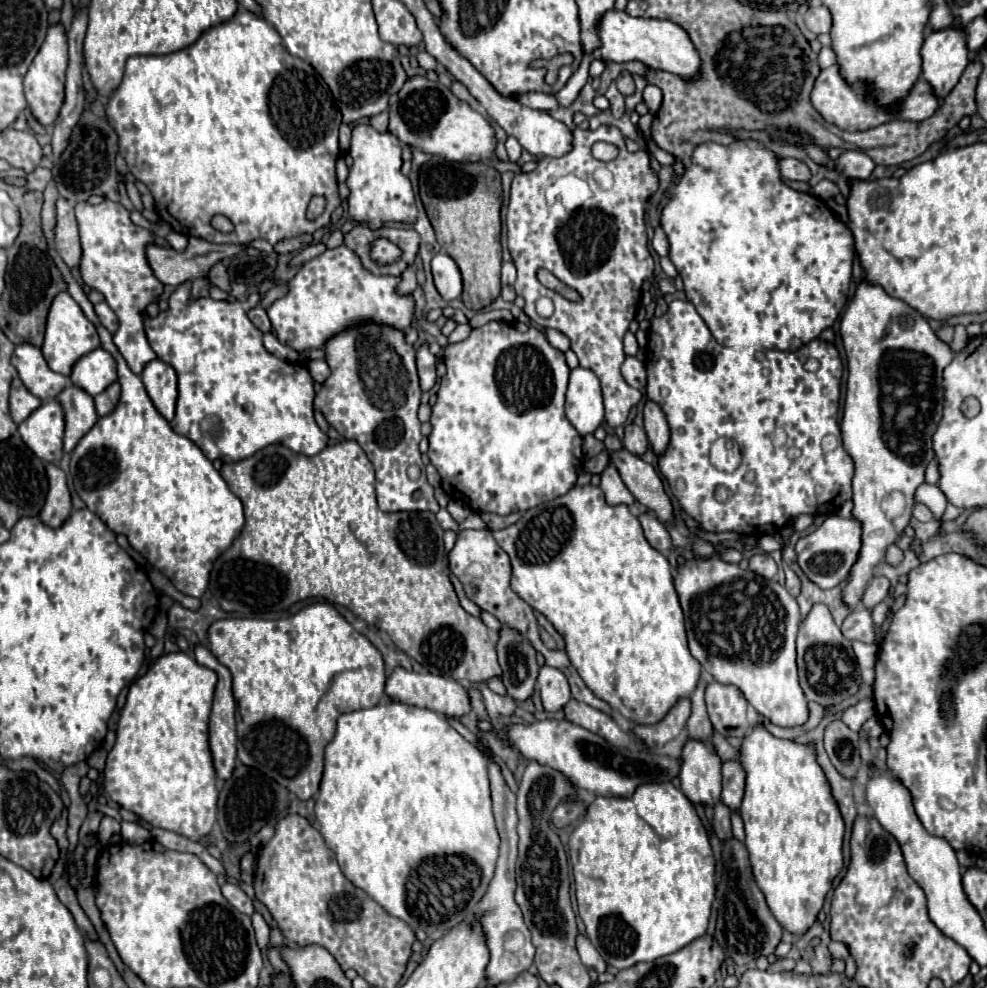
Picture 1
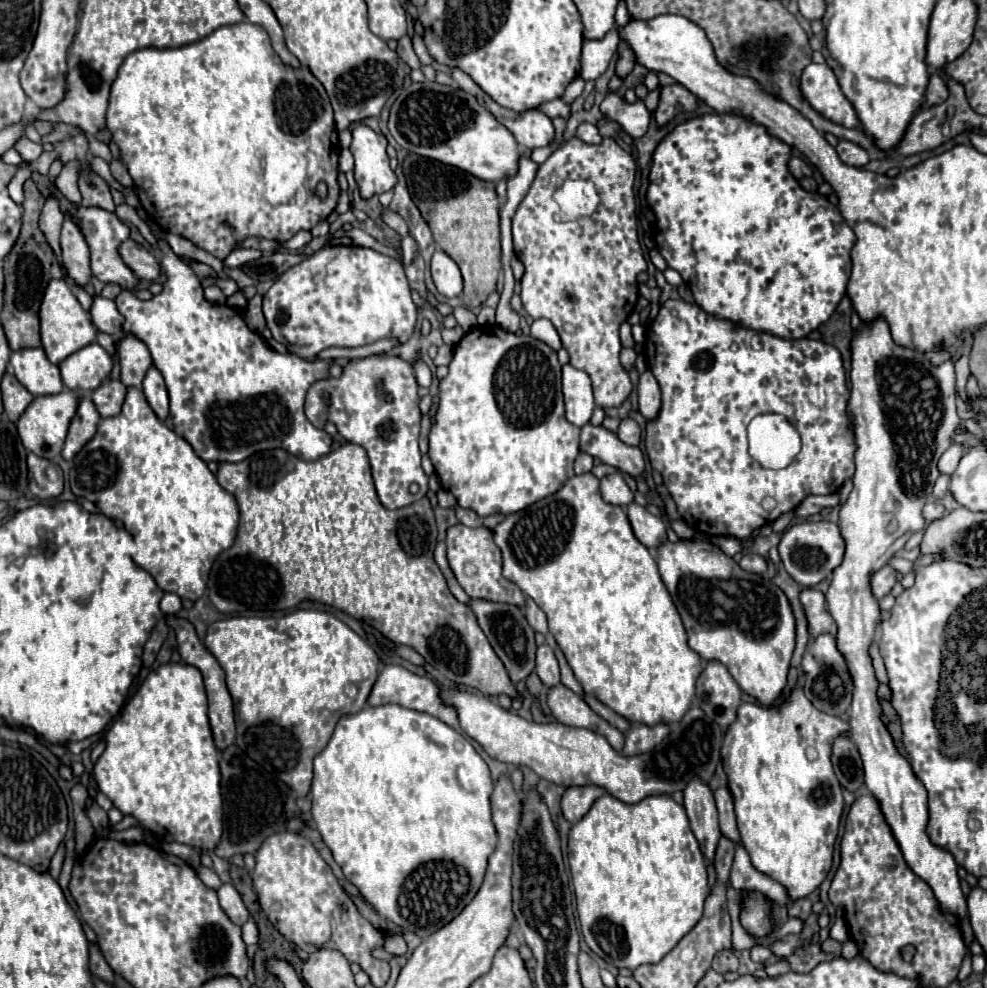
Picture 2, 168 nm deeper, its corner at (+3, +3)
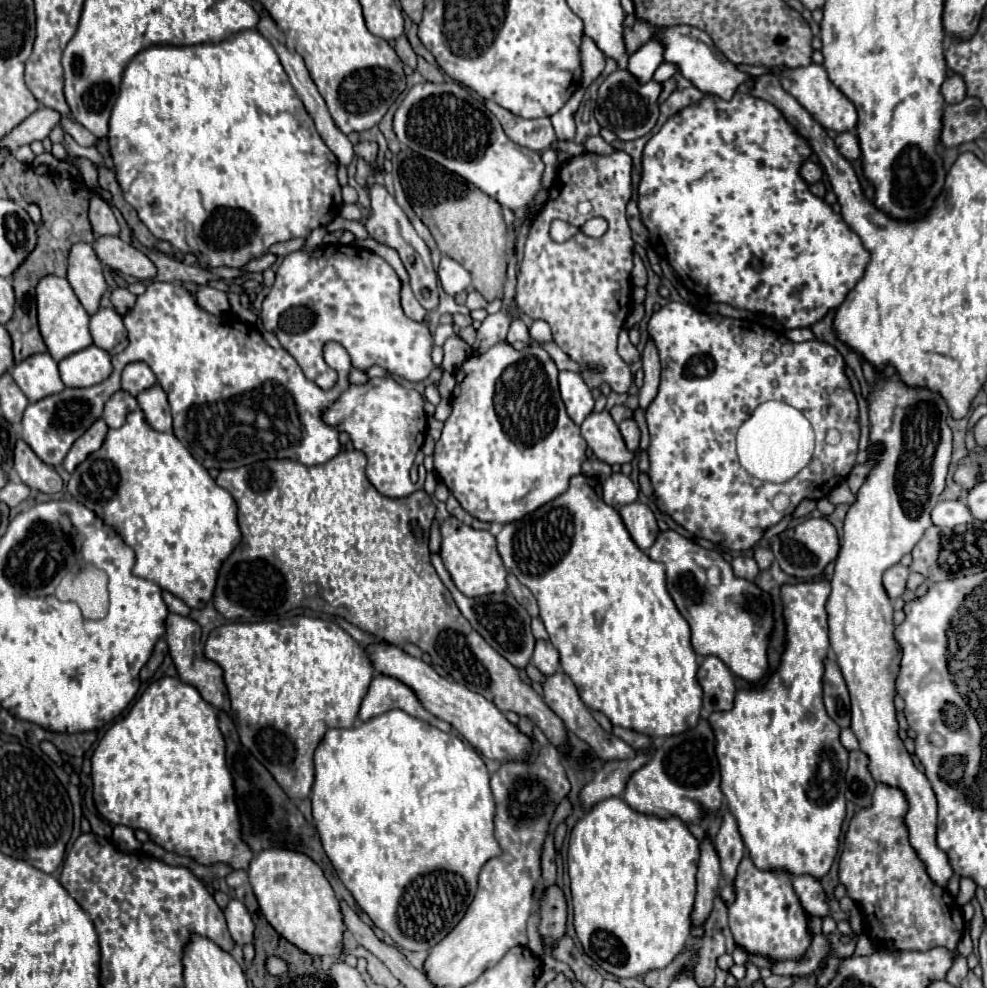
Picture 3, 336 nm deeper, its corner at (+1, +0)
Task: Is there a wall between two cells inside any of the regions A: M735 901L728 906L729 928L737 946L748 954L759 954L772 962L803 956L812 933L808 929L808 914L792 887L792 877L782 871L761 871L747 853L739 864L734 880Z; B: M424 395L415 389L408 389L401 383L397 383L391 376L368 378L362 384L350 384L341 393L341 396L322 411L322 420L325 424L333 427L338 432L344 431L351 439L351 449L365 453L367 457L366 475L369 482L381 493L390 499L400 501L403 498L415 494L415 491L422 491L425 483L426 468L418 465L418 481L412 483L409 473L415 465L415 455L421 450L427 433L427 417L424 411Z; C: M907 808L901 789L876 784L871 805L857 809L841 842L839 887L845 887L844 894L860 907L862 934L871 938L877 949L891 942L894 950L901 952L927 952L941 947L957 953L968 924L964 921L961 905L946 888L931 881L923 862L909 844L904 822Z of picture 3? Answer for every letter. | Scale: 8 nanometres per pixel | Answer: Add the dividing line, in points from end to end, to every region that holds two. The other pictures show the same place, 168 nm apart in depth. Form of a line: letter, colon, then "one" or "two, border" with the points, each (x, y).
A: one
B: one
C: one

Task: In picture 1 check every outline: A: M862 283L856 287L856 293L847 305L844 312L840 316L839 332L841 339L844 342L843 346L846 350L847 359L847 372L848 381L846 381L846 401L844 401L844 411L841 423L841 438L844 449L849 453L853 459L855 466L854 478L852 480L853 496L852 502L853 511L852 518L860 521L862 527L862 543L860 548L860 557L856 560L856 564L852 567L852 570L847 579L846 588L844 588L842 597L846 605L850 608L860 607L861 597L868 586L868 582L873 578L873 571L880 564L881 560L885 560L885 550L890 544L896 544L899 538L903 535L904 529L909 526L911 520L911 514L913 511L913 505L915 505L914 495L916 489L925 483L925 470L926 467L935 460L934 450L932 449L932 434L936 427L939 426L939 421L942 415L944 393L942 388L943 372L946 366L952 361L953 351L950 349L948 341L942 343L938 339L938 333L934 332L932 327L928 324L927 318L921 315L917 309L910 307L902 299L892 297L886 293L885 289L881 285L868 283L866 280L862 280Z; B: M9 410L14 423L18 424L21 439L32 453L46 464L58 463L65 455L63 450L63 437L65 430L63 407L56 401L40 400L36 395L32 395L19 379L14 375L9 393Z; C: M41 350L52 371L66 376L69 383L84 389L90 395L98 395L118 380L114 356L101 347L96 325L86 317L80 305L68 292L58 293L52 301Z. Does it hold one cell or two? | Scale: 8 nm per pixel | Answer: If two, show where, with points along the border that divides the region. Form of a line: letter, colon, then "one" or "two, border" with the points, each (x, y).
A: one
B: two, border (43, 400), (31, 413), (18, 424)
C: two, border (100, 346), (84, 354), (73, 365), (68, 378)

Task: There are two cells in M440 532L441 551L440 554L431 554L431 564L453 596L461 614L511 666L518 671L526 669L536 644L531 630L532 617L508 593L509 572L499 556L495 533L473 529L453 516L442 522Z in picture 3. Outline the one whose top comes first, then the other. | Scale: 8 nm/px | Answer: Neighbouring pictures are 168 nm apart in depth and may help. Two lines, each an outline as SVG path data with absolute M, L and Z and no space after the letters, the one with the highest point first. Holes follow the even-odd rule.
M450 516L442 522L440 532L441 559L445 564L445 569L451 574L453 583L463 595L474 598L508 592L507 576L509 572L499 556L493 531L473 529Z
M431 554L431 564L435 567L437 575L439 575L443 585L453 596L457 607L459 607L461 614L469 622L471 627L481 634L481 637L499 653L511 666L518 671L526 669L535 650L536 639L533 637L531 630L532 617L522 607L511 593L495 593L491 595L482 595L481 597L466 597L455 583L453 583L451 574L445 569L440 554Z

